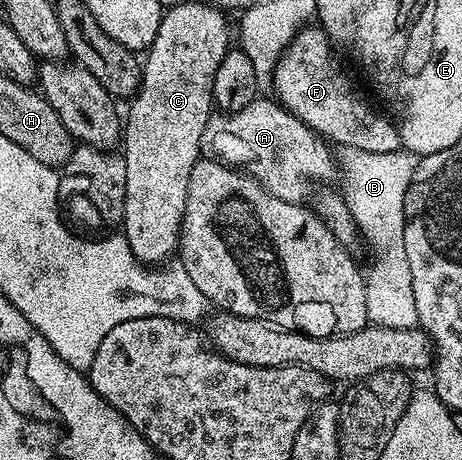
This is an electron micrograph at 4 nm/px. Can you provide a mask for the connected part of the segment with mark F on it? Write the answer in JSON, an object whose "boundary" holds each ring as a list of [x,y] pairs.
{"boundary":[[[319,26],[301,28],[278,58],[276,68],[272,72],[270,88],[271,91],[276,91],[275,99],[284,105],[287,112],[297,116],[321,137],[336,136],[337,145],[388,152],[401,151],[400,135],[395,123],[387,115],[384,117],[382,113],[375,112],[356,93],[351,78],[344,73],[344,68],[336,61],[335,55],[337,56],[334,45],[323,28]]]}

